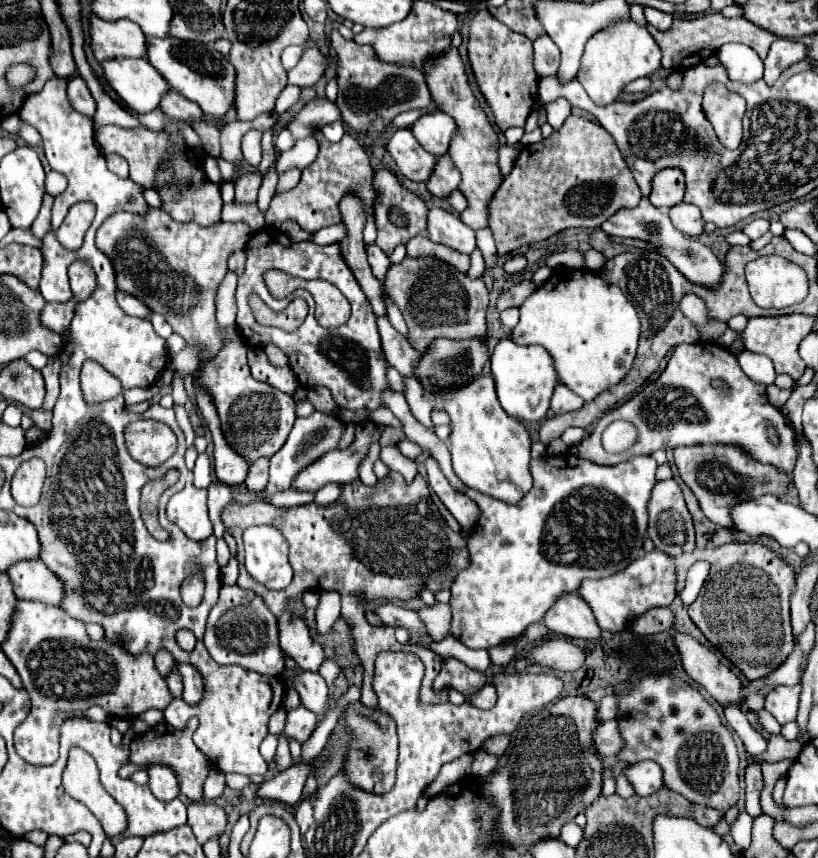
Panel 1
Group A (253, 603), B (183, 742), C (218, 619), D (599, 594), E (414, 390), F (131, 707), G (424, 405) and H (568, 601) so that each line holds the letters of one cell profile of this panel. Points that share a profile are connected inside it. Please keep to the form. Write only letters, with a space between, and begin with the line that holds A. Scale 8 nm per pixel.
A C
B
D
E G
F
H

